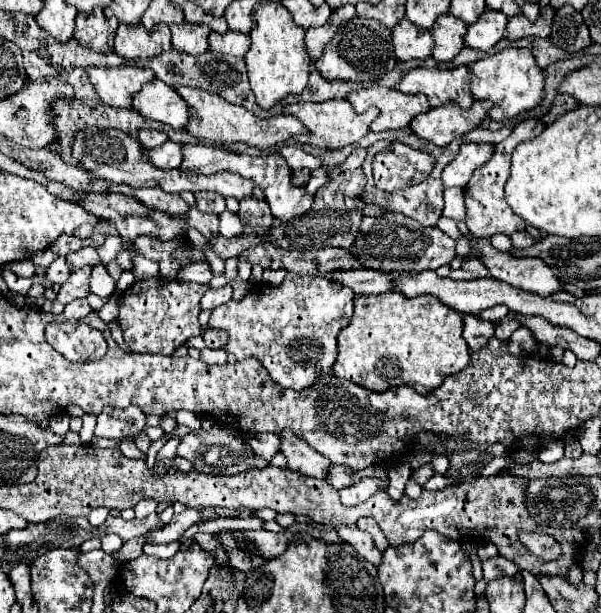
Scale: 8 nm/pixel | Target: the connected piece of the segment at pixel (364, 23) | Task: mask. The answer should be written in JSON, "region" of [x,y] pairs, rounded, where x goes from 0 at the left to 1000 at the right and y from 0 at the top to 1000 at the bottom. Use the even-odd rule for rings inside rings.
{"region":[[[594,26],[557,52],[554,65],[544,72],[544,82],[524,101],[524,108],[527,108],[531,121],[547,134],[554,134],[554,131],[627,134],[654,114],[657,101],[661,98],[657,98],[654,75],[651,75],[651,49],[634,42],[624,33]]]}

